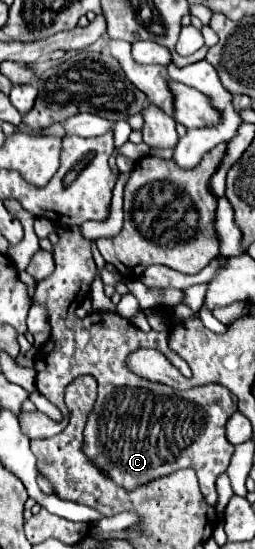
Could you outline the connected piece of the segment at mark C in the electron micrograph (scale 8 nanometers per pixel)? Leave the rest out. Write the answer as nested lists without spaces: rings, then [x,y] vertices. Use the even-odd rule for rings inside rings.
[[[79,226],[59,228],[57,234],[61,236],[59,244],[53,248],[57,268],[51,278],[37,284],[37,290],[31,296],[31,304],[47,308],[49,324],[53,328],[47,344],[43,344],[35,354],[37,390],[61,410],[65,420],[65,386],[81,374],[95,376],[99,396],[97,406],[93,406],[87,416],[83,454],[125,490],[135,490],[177,470],[191,468],[199,476],[205,500],[211,506],[217,506],[215,480],[227,470],[235,448],[225,436],[225,424],[227,418],[237,412],[237,398],[219,384],[195,386],[181,392],[133,374],[127,366],[127,358],[137,348],[155,348],[163,352],[181,370],[181,374],[191,374],[191,368],[169,348],[167,330],[141,332],[127,318],[109,312],[91,312],[85,318],[79,318],[75,314],[83,292],[79,288],[79,268],[97,268],[91,254],[91,242],[83,238]]]

